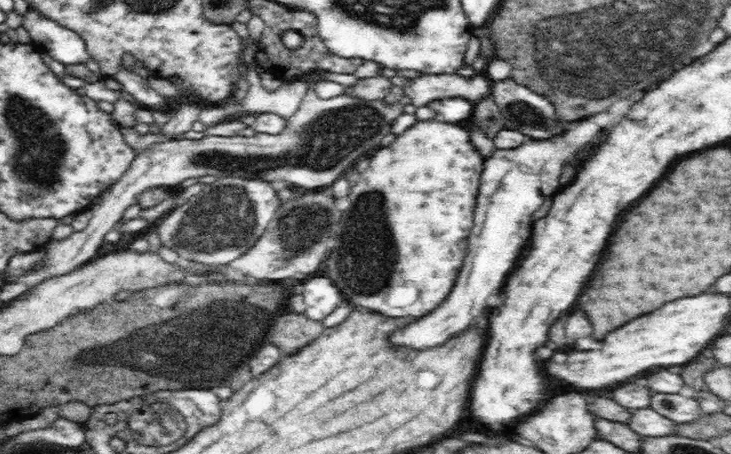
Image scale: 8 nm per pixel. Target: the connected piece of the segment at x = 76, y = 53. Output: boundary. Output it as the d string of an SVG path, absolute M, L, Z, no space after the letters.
M29 9L24 14L22 26L29 32L33 48L40 48L43 55L48 54L65 65L85 64L90 60L84 39L78 33L45 18L38 10Z

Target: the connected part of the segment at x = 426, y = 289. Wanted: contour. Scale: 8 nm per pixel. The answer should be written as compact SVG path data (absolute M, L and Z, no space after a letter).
M432 119L420 122L412 128L396 136L394 142L389 146L378 148L372 153L366 167L359 169L355 183L349 190L350 208L344 210L339 222L340 228L331 237L332 243L326 265L328 266L328 276L334 280L334 286L342 290L343 298L347 302L352 302L354 306L360 306L369 312L376 312L388 318L420 318L438 308L454 288L456 276L460 274L460 268L464 264L464 256L468 250L468 236L474 224L474 208L476 208L476 196L478 196L478 186L480 186L480 174L484 166L484 157L476 150L470 142L469 131L461 124L440 122Z

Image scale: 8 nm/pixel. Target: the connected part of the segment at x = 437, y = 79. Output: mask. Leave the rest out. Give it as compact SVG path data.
M484 73L473 77L454 74L424 74L417 78L408 78L401 86L404 96L411 99L414 106L424 106L432 100L461 96L474 104L490 96L492 80Z

